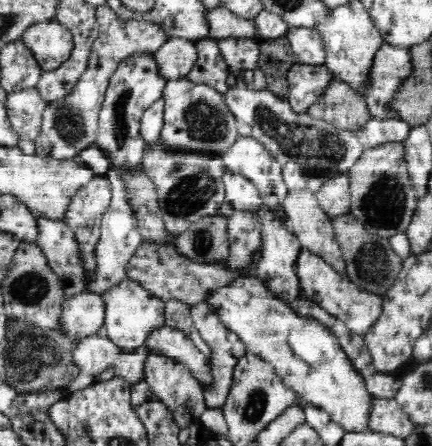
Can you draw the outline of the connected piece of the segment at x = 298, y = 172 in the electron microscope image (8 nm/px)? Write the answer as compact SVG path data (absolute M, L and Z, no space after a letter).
M229 68L228 83L222 94L225 108L238 123L252 128L251 138L262 143L273 161L281 165L284 181L290 189L306 187L316 192L327 178L349 171L365 150L408 136L409 125L394 116L383 119L370 116L358 130L341 130L306 111L294 110L289 98L281 99L270 88L254 90L241 79L241 73L232 68Z

